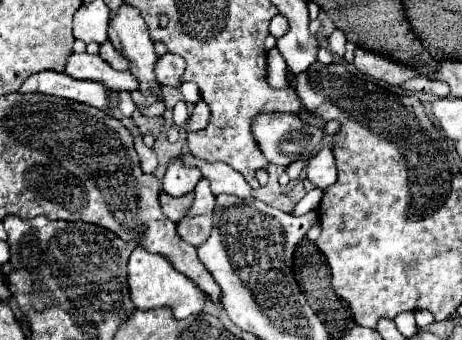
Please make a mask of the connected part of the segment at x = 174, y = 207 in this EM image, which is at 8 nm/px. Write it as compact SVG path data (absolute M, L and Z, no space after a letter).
M191 191L189 195L181 195L181 197L173 197L169 193L161 193L159 201L161 201L161 209L165 211L165 215L171 219L171 221L181 221L187 211L191 209L193 205L193 199L195 199L195 193Z

